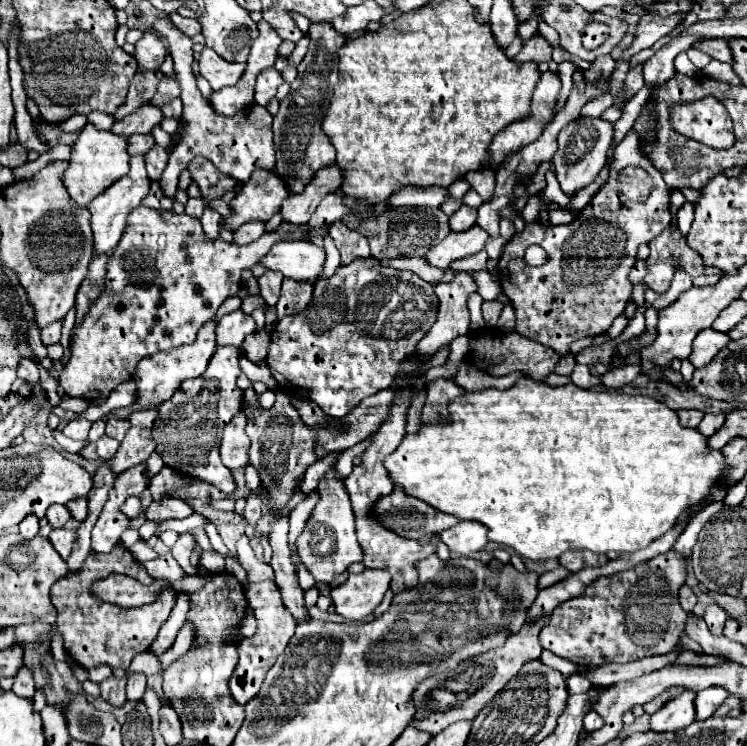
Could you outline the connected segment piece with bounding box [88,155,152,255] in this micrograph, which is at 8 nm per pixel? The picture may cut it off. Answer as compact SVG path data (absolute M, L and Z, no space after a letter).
M142 155L132 157L130 159L130 173L124 175L122 179L118 179L118 183L114 183L114 187L110 187L110 191L104 191L102 195L98 195L98 199L94 203L88 205L90 213L92 213L92 231L94 231L94 253L106 253L106 251L114 251L114 247L118 245L118 239L122 237L122 231L126 229L126 215L142 205L142 201L146 199L146 195L150 193L150 177L146 175L146 159Z

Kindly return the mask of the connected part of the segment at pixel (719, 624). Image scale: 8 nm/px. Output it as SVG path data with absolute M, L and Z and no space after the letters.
M710 605L704 613L704 621L706 625L710 627L710 633L712 635L722 635L722 629L724 629L724 621L726 621L726 611L720 609L718 605Z

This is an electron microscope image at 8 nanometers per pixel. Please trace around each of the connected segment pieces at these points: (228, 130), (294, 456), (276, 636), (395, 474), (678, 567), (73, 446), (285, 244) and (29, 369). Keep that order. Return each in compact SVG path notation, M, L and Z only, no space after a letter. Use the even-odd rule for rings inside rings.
M168 17L158 19L152 25L152 31L156 35L160 35L168 45L168 53L174 59L174 77L176 77L180 89L182 89L180 99L184 103L180 139L174 145L174 149L170 153L168 167L160 177L160 185L166 191L166 195L174 197L174 193L178 189L178 177L180 177L182 169L196 155L206 155L206 159L210 159L222 173L232 175L238 183L246 183L256 167L272 169L274 163L276 163L276 147L274 147L274 139L272 139L272 115L266 111L266 107L252 105L252 107L248 107L246 111L240 111L234 117L218 115L214 111L214 107L208 103L208 99L202 97L202 93L196 85L196 77L192 73L192 61L194 61L194 49L192 49L194 43L192 43L192 39L186 37Z
M250 387L244 391L244 413L248 415L248 427L246 433L252 441L250 447L250 465L254 465L260 473L262 485L268 487L268 495L272 497L272 505L280 511L290 501L290 497L296 491L296 479L300 479L308 465L312 465L314 459L314 431L298 419L298 411L294 411L294 405L290 403L290 397L276 389L276 403L270 409L262 409L258 403L256 391ZM278 411L282 413L282 419L278 417Z
M272 579L252 583L246 591L246 599L248 597L250 597L248 605L252 605L258 621L258 631L254 637L238 643L238 665L234 669L234 675L230 677L230 693L238 705L246 705L254 695L258 695L268 669L274 665L278 655L286 649L290 637L294 635L294 625L296 625L296 619L290 615L290 611L286 611L278 585Z
M522 377L522 379L518 379L510 389L506 389L506 391L486 389L486 391L478 391L478 393L466 393L464 397L454 399L454 401L450 403L450 415L452 415L452 423L450 423L450 425L422 425L422 427L420 427L420 433L416 433L416 435L406 435L404 441L400 443L400 447L398 447L392 455L386 457L384 465L386 465L386 469L388 469L390 477L392 477L392 481L394 481L396 485L402 485L404 491L406 491L408 495L418 497L418 499L430 503L430 505L432 505L434 509L438 509L438 511L444 511L444 513L456 515L458 519L474 519L474 521L484 523L484 525L490 529L490 531L488 531L488 539L490 539L490 541L500 543L500 545L506 545L506 547L510 547L510 549L514 549L520 557L524 557L524 559L532 559L532 561L560 557L564 551L570 551L570 549L578 549L578 551L588 549L588 551L594 551L594 553L608 553L608 551L616 551L616 553L624 553L624 551L628 551L628 553L634 553L634 551L640 551L642 547L648 547L654 539L662 537L666 531L670 531L672 527L676 527L676 525L680 523L682 515L684 515L684 517L692 517L696 511L700 511L700 509L696 509L696 507L704 507L706 503L710 503L710 499L712 499L712 491L714 491L714 489L724 489L724 487L726 487L724 477L726 477L728 471L730 471L730 465L726 463L722 451L710 451L710 447L706 447L708 439L706 439L702 433L698 433L696 429L690 429L690 427L682 427L682 425L680 425L680 419L678 419L678 413L676 413L674 409L670 409L668 405L662 405L662 401L656 401L656 399L652 399L652 397L644 397L644 395L626 395L626 393L616 393L616 391L602 391L602 393L596 393L596 391L580 389L580 387L576 387L574 383L568 383L568 385L562 385L562 387L550 387L550 385L546 385L544 381L534 381L534 379L526 379L526 377Z
M676 551L658 555L628 571L620 571L618 575L598 577L584 589L580 597L568 599L566 603L560 603L552 611L550 623L540 631L540 643L544 649L582 667L598 667L610 661L628 663L648 655L670 653L678 645L678 637L686 621L686 611L682 611L678 603L678 589L684 585L684 579L686 579L686 561Z
M54 431L54 437L56 437L56 441L60 443L62 449L70 451L70 453L79 453L89 443L88 440L75 441L68 437L64 437L60 431Z
M280 241L262 259L262 265L290 279L318 279L324 269L324 249L312 241Z
M22 357L22 363L18 365L18 377L26 379L28 385L34 385L40 377L40 369L38 369L38 363L32 361L32 359L26 359Z

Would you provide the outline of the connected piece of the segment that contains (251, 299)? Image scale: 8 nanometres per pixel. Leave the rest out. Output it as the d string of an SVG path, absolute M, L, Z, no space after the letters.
M248 295L248 297L242 299L242 311L244 311L244 313L252 313L252 311L258 309L258 307L266 307L266 309L268 309L268 305L264 303L264 299L262 299L260 295L258 295L258 297Z

